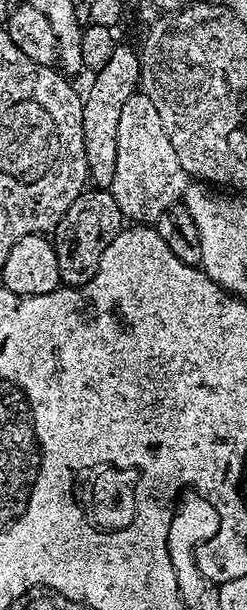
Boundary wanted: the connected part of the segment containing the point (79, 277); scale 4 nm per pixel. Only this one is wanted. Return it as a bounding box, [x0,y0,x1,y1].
[52,188,124,288]

